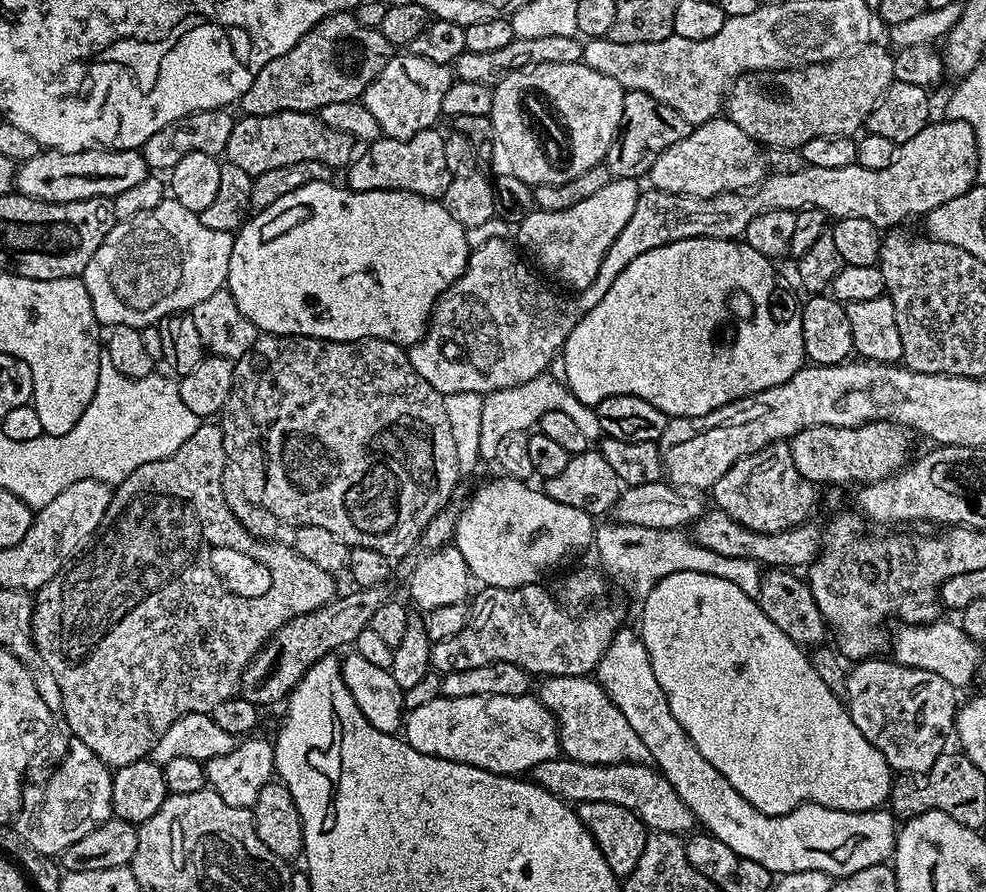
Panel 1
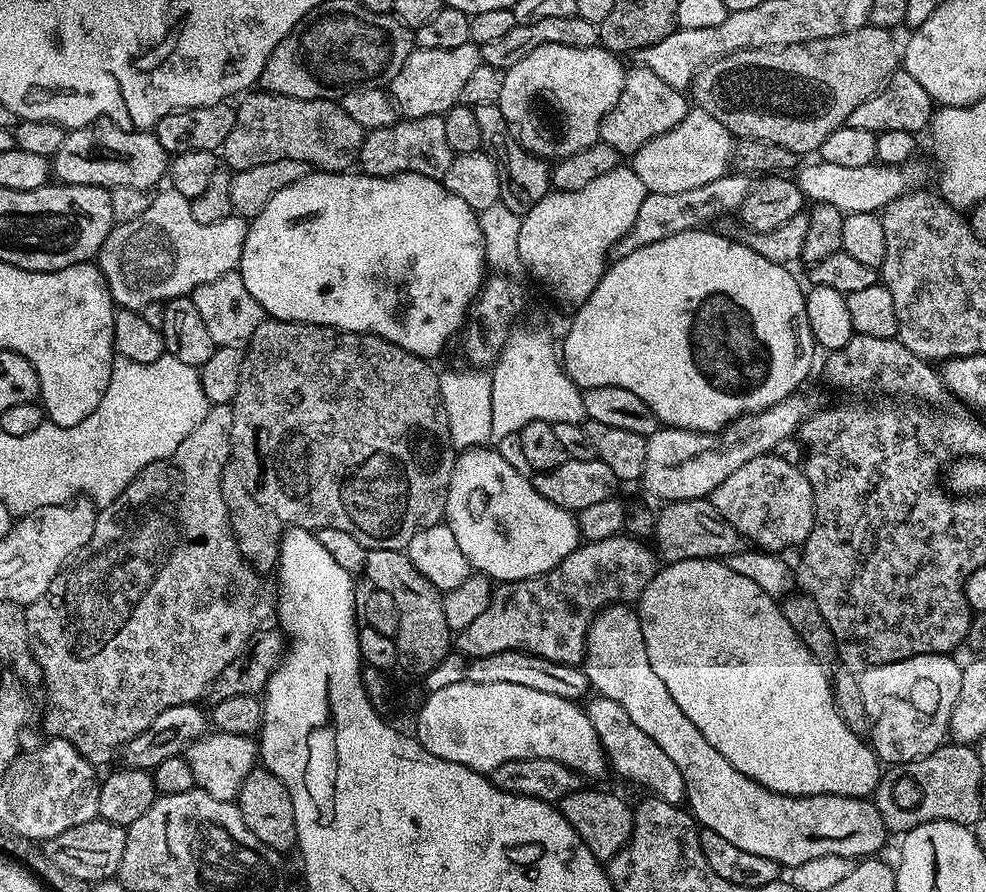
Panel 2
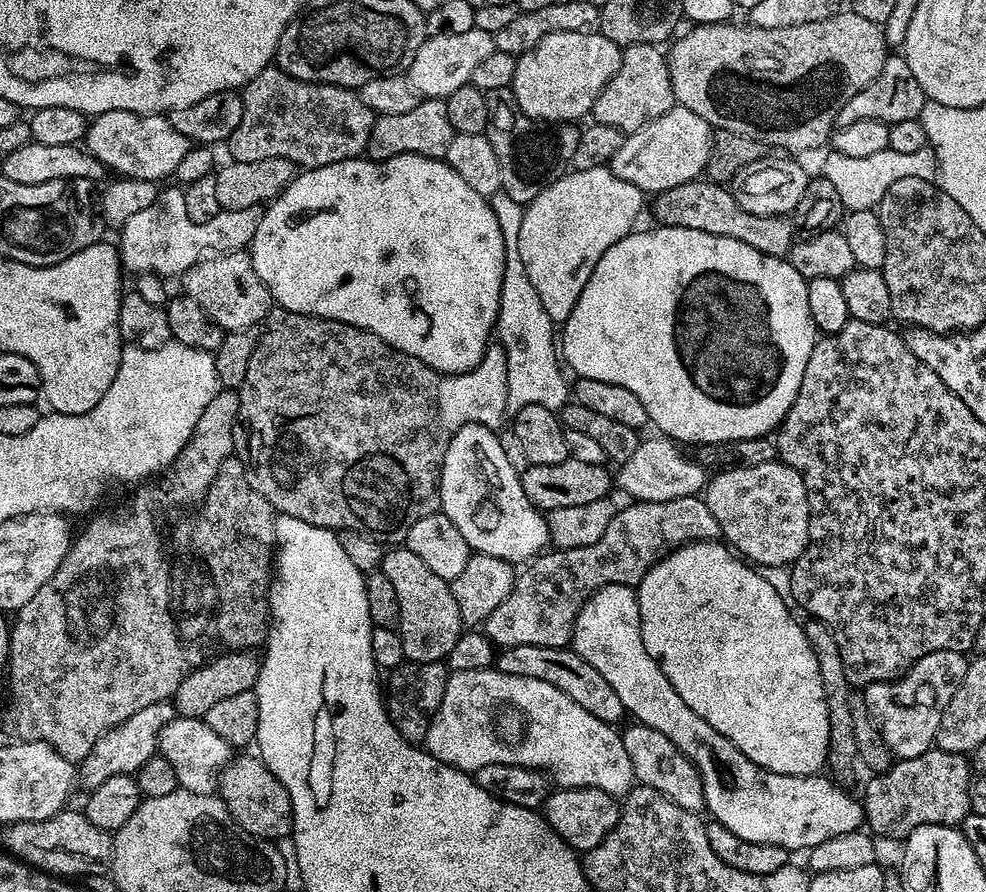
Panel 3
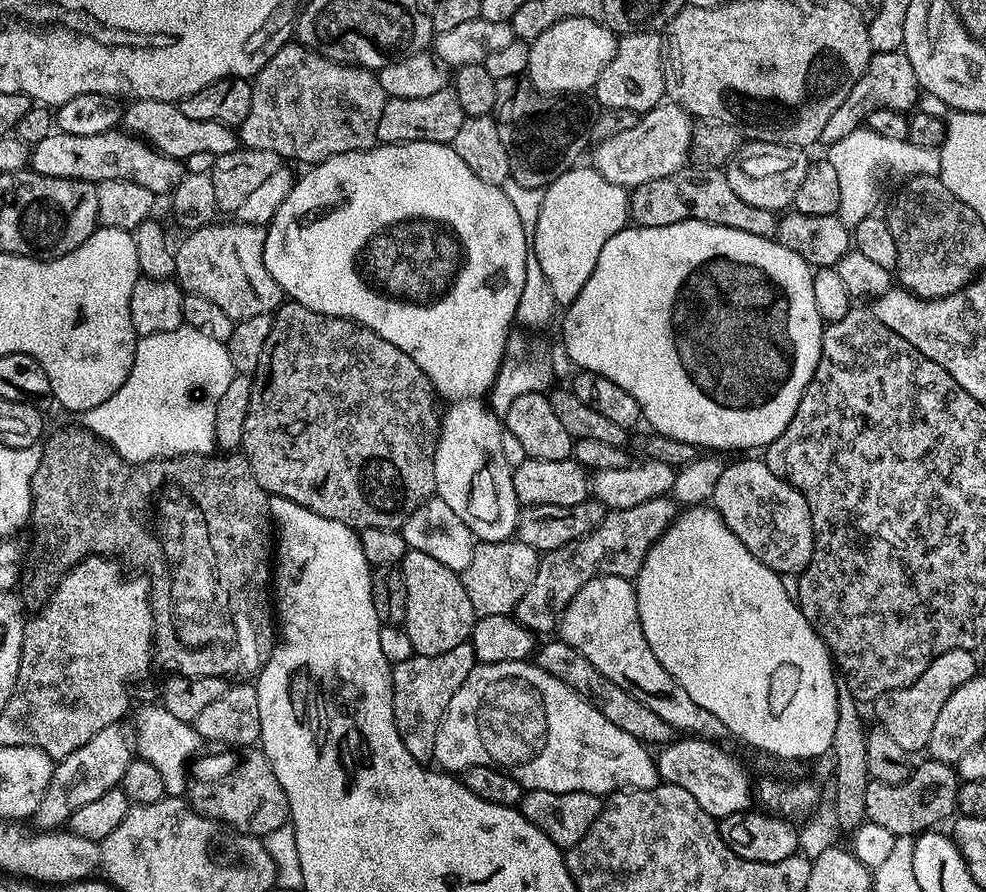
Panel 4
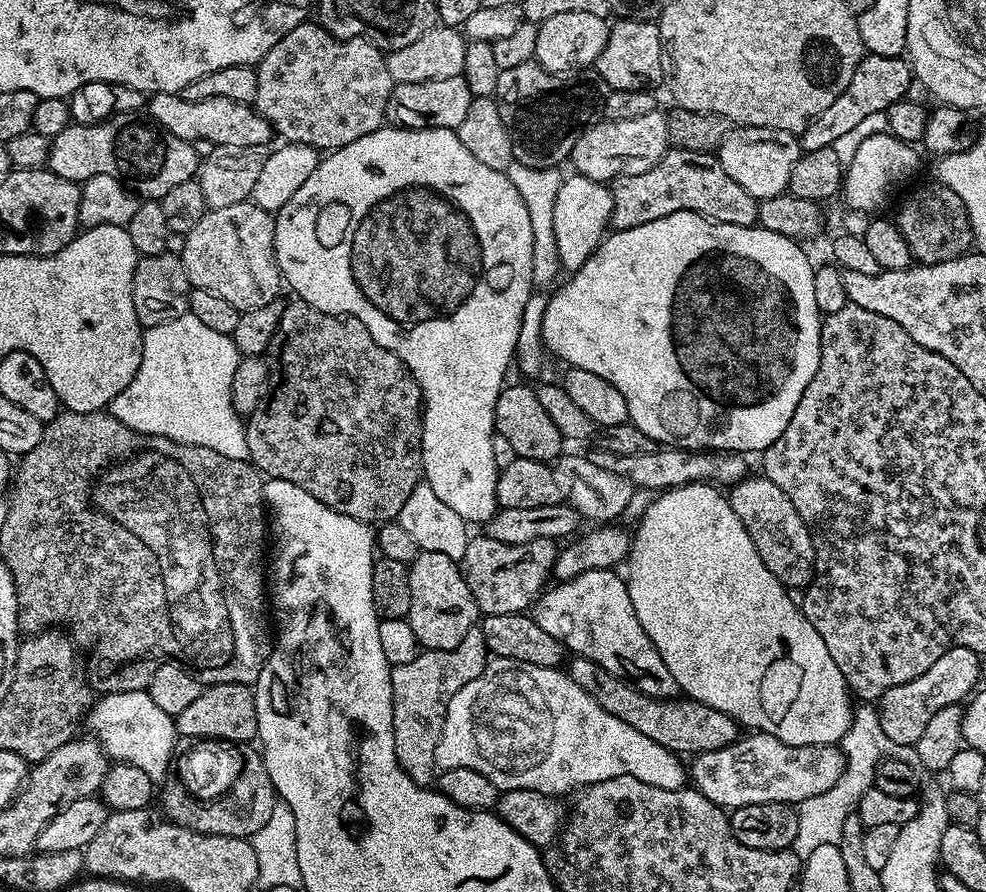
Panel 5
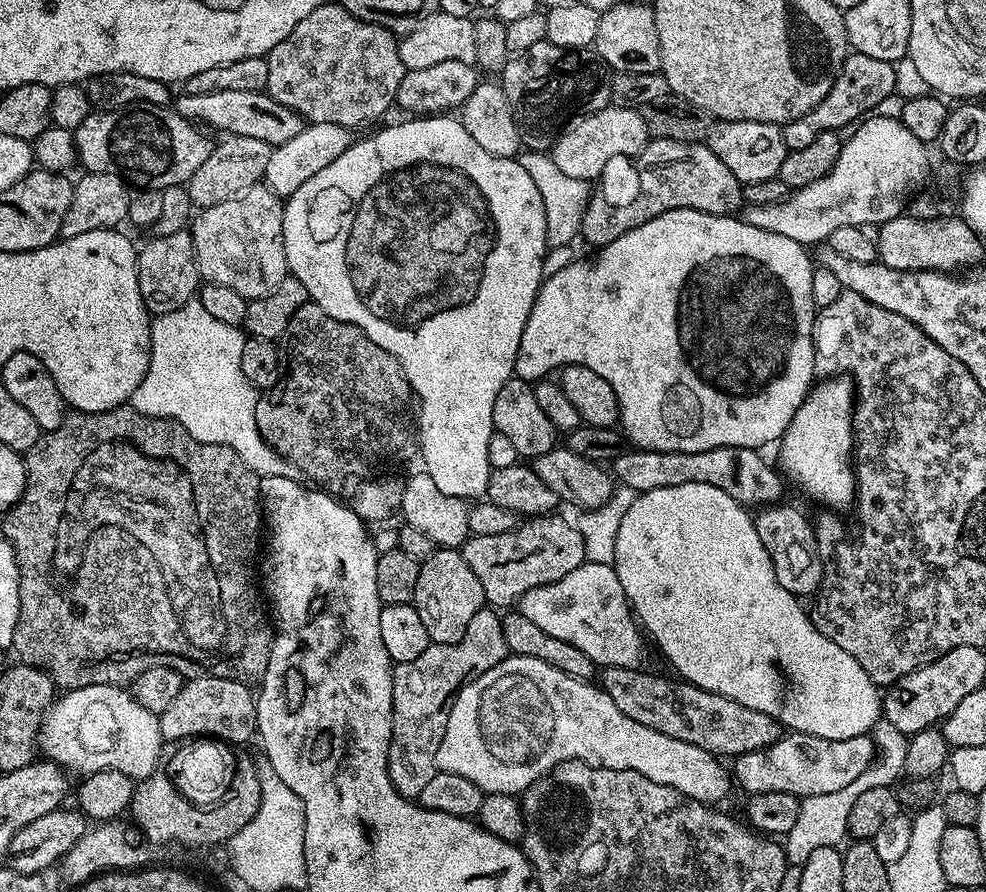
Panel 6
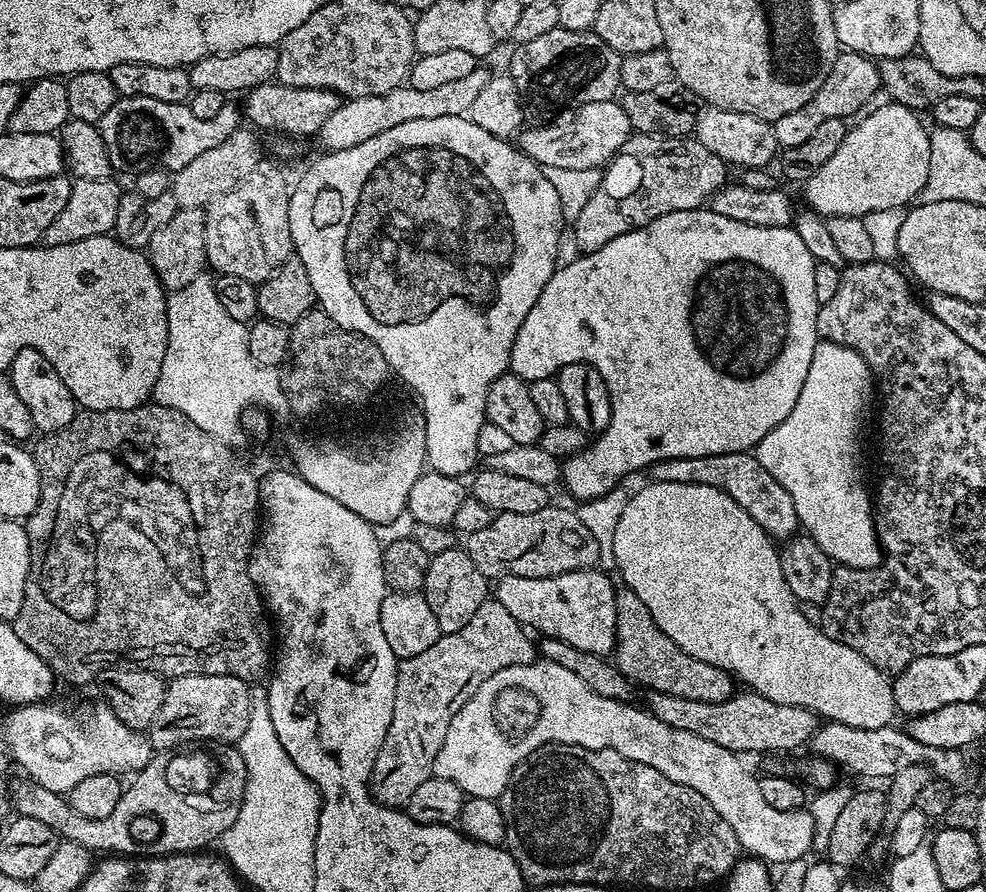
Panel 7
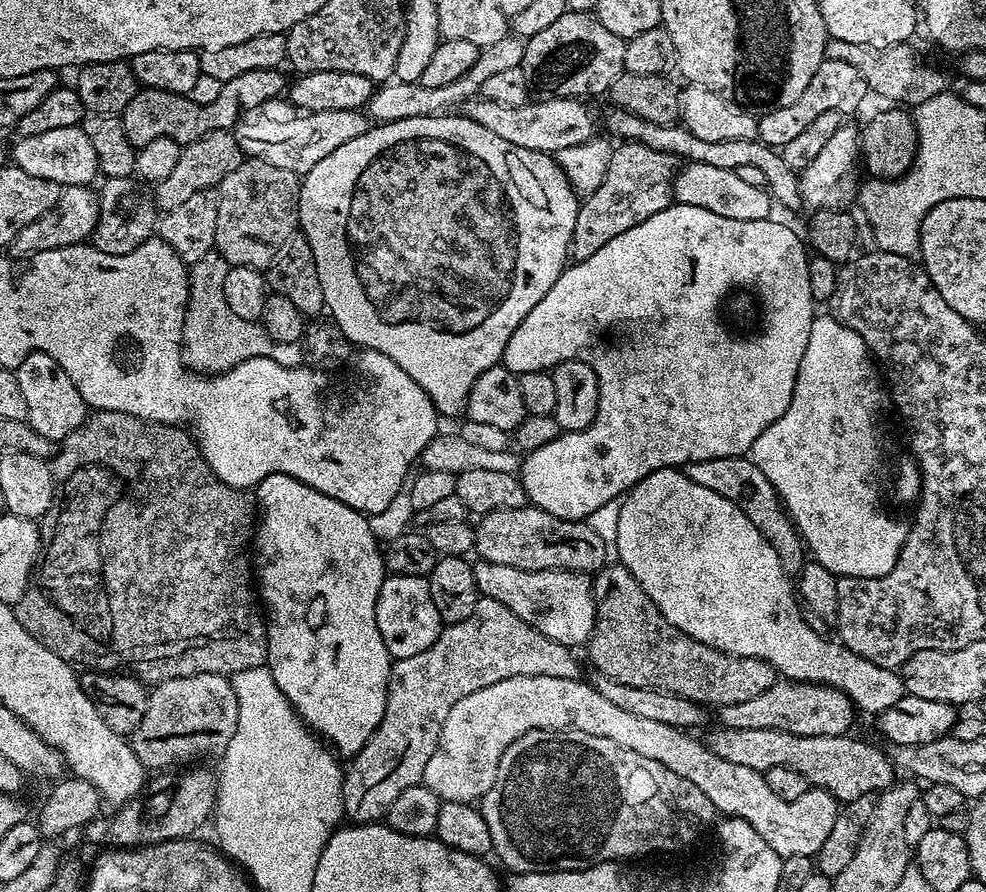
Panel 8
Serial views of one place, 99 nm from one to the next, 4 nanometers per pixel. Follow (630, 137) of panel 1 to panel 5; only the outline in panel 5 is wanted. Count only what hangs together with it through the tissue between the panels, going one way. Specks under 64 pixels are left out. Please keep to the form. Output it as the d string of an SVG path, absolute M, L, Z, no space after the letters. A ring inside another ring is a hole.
M617 19L609 27L606 46L598 54L594 71L609 85L611 91L638 90L647 92L656 90L665 83L666 64L664 47L660 41L660 25L650 20ZM616 23L616 24L615 24Z

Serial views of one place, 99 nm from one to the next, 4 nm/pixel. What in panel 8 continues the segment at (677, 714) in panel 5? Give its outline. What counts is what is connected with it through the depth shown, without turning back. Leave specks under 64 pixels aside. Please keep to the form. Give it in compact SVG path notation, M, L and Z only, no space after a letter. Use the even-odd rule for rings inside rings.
M777 679L762 694L747 702L719 709L719 723L725 728L738 730L782 730L786 734L803 736L842 736L852 724L852 699L828 684L804 684L801 680Z

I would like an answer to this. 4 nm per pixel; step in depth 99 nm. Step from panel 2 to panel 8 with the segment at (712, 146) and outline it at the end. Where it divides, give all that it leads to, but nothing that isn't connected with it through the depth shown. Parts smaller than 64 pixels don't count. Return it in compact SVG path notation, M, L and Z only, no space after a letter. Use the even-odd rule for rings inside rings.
M471 98L464 101L462 112L474 122L486 126L486 130L498 134L498 138L506 138L506 142L514 142L514 146L522 146L526 150L554 154L558 150L566 150L566 146L578 146L593 139L592 116L583 99L544 99L548 100L540 100L537 104L529 102L522 106L506 106L483 98Z

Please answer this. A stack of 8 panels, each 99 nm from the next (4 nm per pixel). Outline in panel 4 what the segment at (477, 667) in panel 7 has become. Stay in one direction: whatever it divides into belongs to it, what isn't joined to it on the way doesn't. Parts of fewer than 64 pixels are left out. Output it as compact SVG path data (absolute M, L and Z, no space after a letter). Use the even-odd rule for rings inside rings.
M463 644L462 646L454 646L454 650L446 650L446 654L438 654L437 656L417 656L413 655L406 658L406 662L398 662L392 669L392 713L394 714L394 726L398 726L398 738L402 738L402 746L406 746L406 750L410 750L410 754L414 754L414 758L421 762L431 761L434 757L434 738L438 734L438 726L442 722L442 718L446 714L446 706L450 706L450 698L454 698L454 690L458 690L458 686L462 686L462 682L466 680L470 674L470 670L475 668L477 660L471 644Z

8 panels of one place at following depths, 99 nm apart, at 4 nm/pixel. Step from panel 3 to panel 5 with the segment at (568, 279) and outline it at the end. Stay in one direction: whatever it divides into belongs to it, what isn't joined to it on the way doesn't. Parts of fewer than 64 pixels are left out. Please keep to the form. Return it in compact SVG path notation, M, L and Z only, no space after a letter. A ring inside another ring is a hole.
M579 174L565 175L560 182L558 198L554 198L554 238L558 242L558 258L564 270L575 270L592 257L604 239L612 218L612 189L607 183Z

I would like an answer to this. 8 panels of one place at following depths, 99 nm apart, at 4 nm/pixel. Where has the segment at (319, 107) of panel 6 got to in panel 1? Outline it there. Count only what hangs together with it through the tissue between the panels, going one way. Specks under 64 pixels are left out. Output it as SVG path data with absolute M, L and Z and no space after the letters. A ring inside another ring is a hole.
M279 112L278 114L266 114L265 116L241 115L235 121L230 130L230 142L226 142L226 150L223 155L227 163L246 170L253 178L266 174L266 170L278 170L288 168L294 162L322 162L333 170L347 169L358 152L357 141L350 134L342 134L342 130L334 130L334 126L326 126L319 115L311 112Z

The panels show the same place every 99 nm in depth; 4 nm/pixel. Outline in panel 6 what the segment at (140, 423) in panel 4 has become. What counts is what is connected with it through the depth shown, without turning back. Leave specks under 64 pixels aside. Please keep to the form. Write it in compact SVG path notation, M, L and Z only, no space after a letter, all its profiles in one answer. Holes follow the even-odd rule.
M196 298L186 302L186 306L178 306L178 310L170 310L170 314L155 317L151 326L150 366L146 370L146 378L142 378L142 386L134 390L131 407L147 416L178 421L196 440L230 446L230 450L234 450L234 454L238 454L242 462L246 462L246 466L250 466L250 470L254 470L259 477L281 476L300 480L300 471L266 443L256 425L258 392L246 378L246 374L242 374L245 333L235 324L227 324L214 318Z

